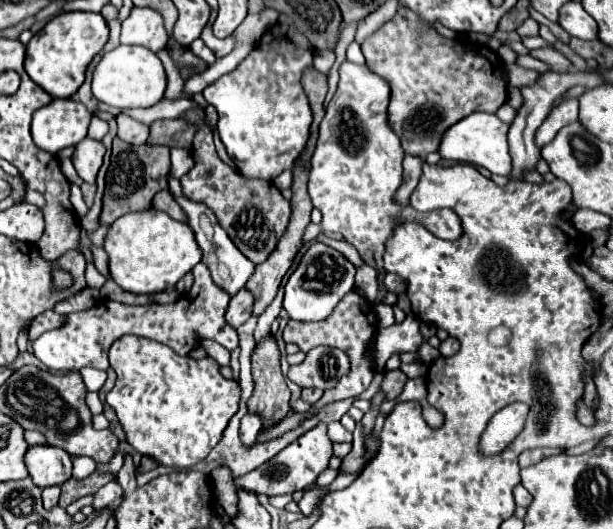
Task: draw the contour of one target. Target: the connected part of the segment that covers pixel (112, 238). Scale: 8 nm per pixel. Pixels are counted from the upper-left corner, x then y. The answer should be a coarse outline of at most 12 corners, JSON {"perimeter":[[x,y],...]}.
{"perimeter":[[157,209],[109,225],[109,275],[151,295],[201,261],[187,223]]}

